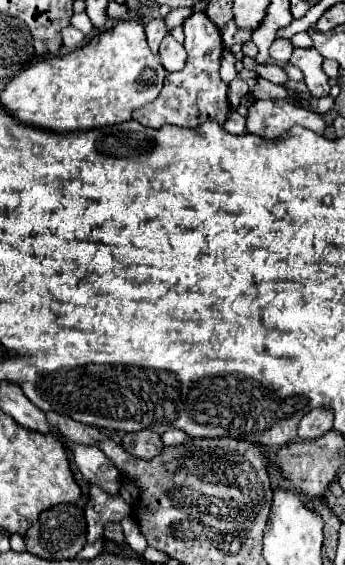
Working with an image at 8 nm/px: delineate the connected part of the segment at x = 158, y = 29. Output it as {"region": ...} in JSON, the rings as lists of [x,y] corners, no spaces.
{"region":[[[154,18],[154,20],[146,26],[146,36],[148,36],[148,46],[150,46],[150,50],[158,56],[158,46],[160,46],[162,38],[166,36],[164,18]]]}

